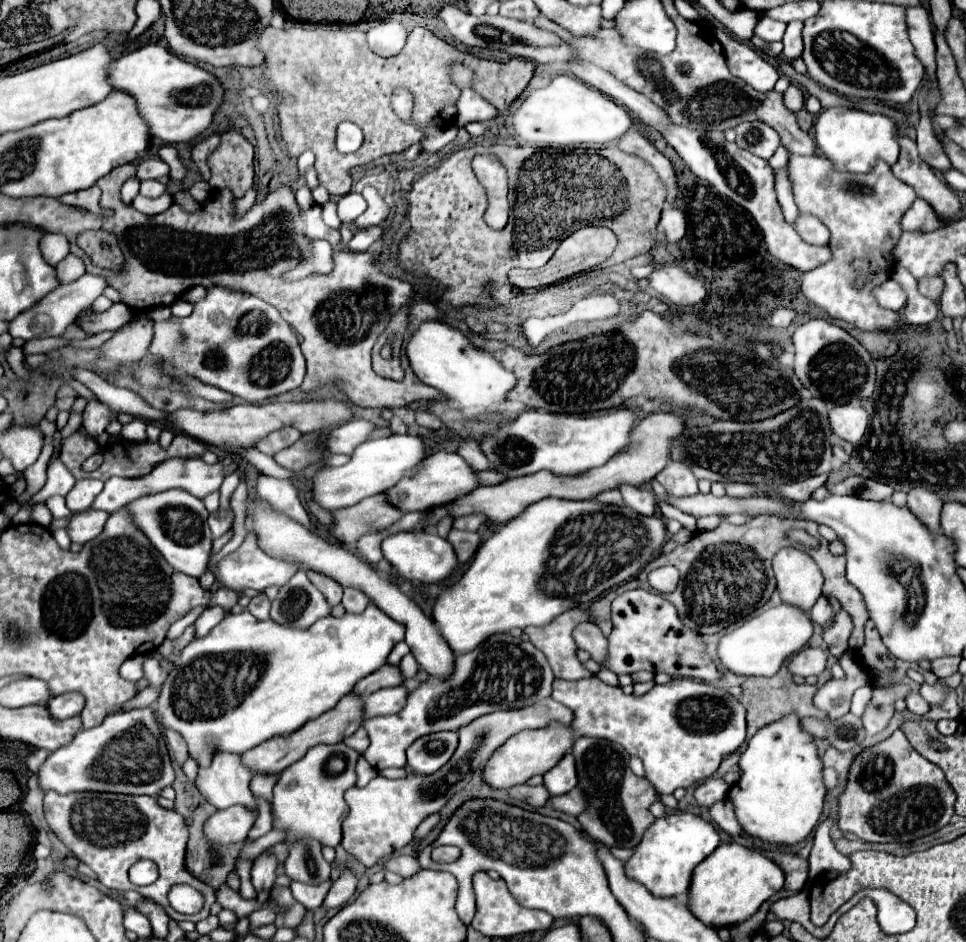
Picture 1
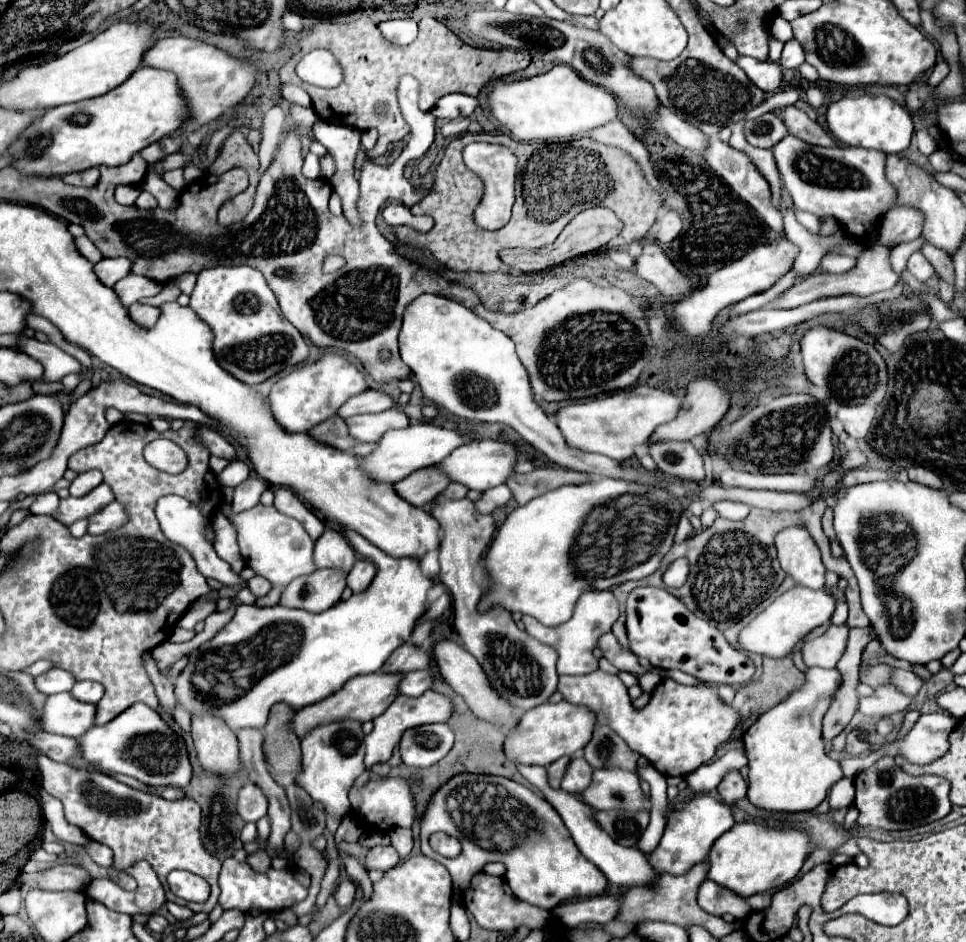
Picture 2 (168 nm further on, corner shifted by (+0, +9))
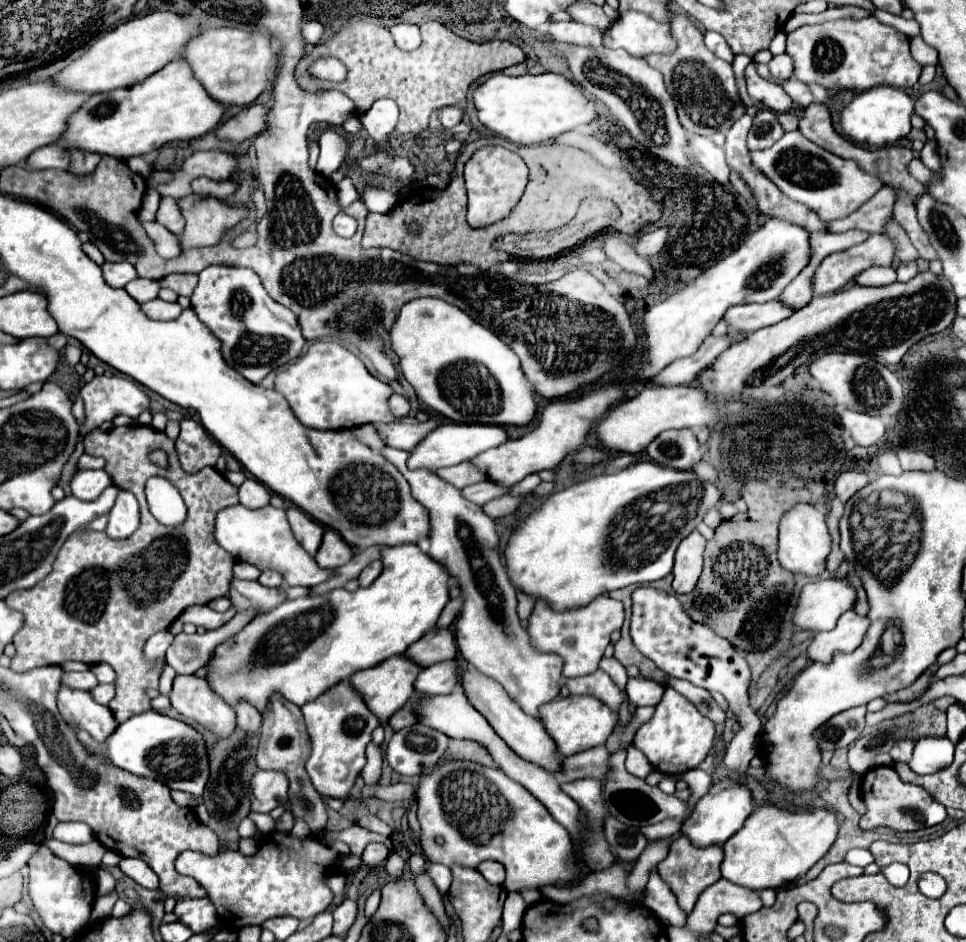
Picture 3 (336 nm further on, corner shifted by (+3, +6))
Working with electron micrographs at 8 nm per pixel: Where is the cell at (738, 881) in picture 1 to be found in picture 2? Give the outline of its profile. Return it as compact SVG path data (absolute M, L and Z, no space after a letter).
M736 823L714 843L708 857L708 879L738 891L742 897L764 893L768 889L780 889L796 879L812 851L814 843L806 829L778 829L756 823Z

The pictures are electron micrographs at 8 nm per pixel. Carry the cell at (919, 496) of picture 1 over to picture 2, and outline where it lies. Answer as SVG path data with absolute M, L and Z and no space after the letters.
M910 467L910 479L916 481L916 483L924 483L928 487L934 487L934 489L942 489L942 483L940 483L940 475L936 475L932 469L926 469L926 467Z

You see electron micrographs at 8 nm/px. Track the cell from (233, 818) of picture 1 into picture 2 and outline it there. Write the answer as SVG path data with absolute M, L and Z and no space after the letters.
M248 781L238 795L238 813L244 821L258 821L266 815L268 811L268 797L264 795L264 791L260 791L260 787L256 787L256 783Z

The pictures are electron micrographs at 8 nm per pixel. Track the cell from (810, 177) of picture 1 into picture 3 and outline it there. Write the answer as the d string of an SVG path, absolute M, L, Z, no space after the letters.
M799 130L785 132L785 136L767 150L751 152L751 160L785 196L809 206L823 222L849 216L883 186L879 176L865 172L855 160L843 160L829 154L821 146L809 142Z

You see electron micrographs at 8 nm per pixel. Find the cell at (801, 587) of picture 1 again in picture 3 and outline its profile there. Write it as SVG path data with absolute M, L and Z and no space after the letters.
M811 504L795 506L781 518L777 558L785 570L793 574L803 574L803 576L821 576L825 572L825 558L829 554L829 544L831 544L831 538L827 532L825 514L815 506Z

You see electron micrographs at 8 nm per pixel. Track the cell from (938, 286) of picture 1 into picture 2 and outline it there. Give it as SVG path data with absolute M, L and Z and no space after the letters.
M914 251L914 253L912 253L912 257L908 259L906 269L912 271L912 275L916 275L916 279L920 279L922 283L926 283L926 281L934 275L934 269L932 269L930 263L924 259L922 251Z

